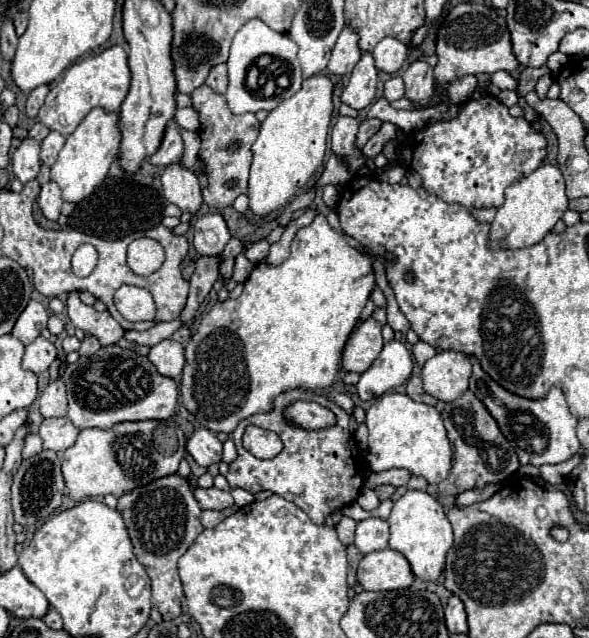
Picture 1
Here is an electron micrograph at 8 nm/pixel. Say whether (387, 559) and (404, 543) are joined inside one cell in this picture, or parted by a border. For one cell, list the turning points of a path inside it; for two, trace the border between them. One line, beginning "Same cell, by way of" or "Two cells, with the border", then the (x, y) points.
Two cells, with the border (388, 548), (398, 551), (409, 561), (411, 571), (413, 571), (413, 575), (416, 578)

